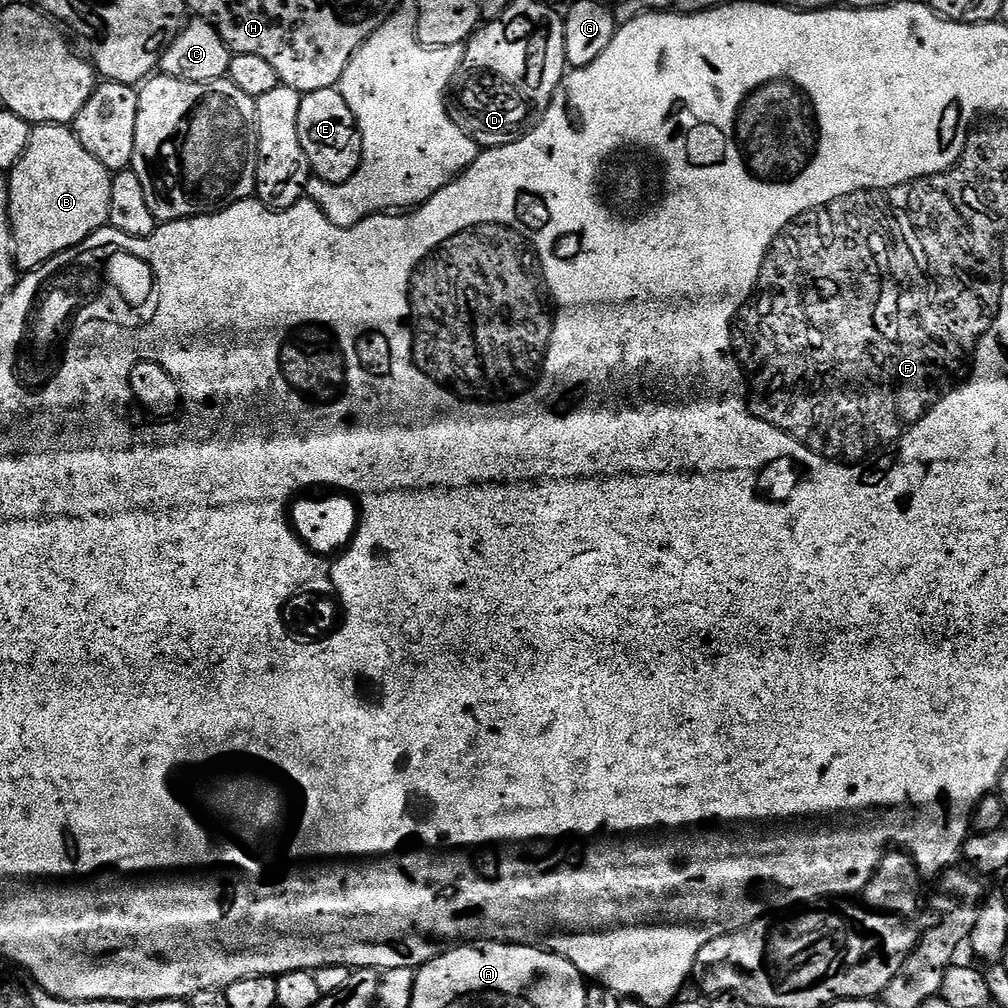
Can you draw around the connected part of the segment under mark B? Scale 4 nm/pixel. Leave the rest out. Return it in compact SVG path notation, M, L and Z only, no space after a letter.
M67 124L35 125L22 158L18 158L7 177L12 253L16 256L16 267L21 273L33 272L55 256L71 253L71 248L79 249L83 240L108 224L113 173L102 166L102 162L98 162L98 158L94 158L82 142L78 142L75 131Z

